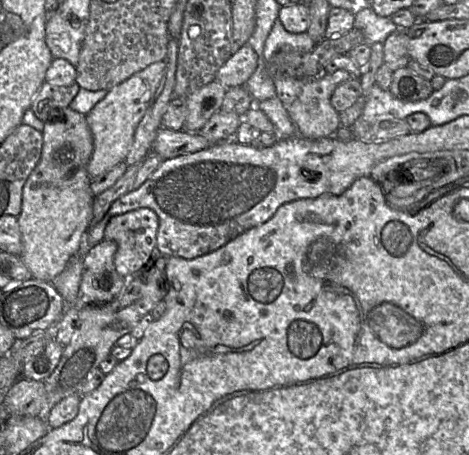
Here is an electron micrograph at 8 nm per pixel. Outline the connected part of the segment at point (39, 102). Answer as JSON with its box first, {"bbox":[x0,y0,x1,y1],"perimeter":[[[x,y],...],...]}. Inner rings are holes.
{"bbox":[30,82,80,122],"perimeter":[[[44,82],[34,96],[30,110],[42,122],[55,119],[55,116],[66,107],[69,107],[80,90],[80,86],[74,82],[68,86],[59,86]]]}

